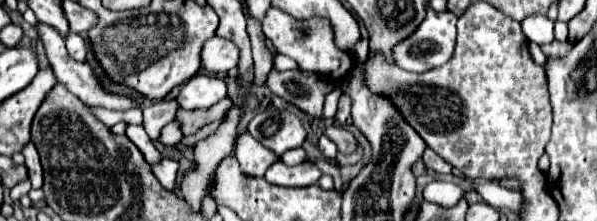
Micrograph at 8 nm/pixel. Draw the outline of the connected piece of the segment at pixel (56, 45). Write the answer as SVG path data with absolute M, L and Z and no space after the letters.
M38 22L36 26L36 32L38 32L38 38L40 42L44 44L46 48L46 54L48 54L48 60L50 60L50 66L52 66L52 72L56 76L56 80L60 84L64 84L72 94L76 94L84 104L90 104L90 106L104 106L104 108L110 108L110 110L128 110L128 108L136 108L136 100L130 98L130 96L124 96L124 94L114 94L114 92L106 92L96 74L92 72L92 68L86 64L86 62L74 62L68 52L66 52L66 46L64 46L64 40L60 36L58 30L54 30L52 26L44 24L44 22Z

